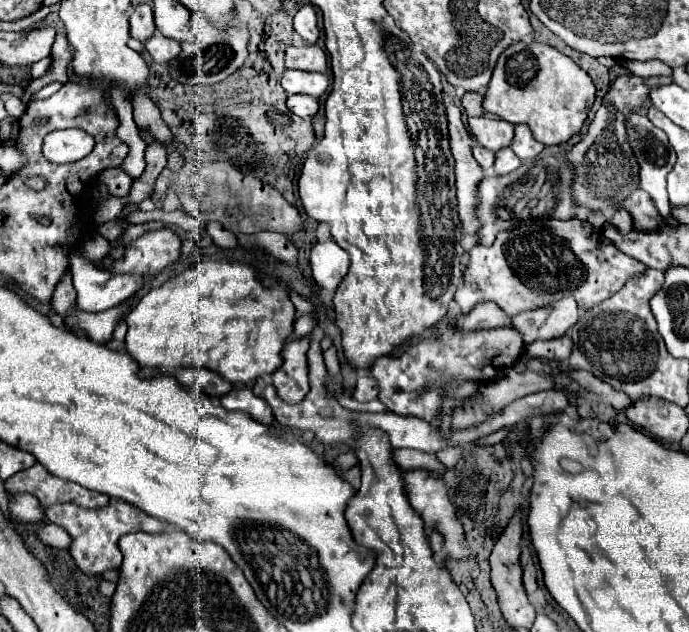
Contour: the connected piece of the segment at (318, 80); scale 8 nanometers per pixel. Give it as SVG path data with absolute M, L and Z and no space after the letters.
M285 70L281 78L281 86L289 94L309 94L319 98L329 88L327 74L319 72L303 72L303 70Z

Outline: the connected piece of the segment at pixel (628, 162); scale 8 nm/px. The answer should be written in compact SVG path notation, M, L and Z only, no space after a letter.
M623 74L605 94L593 122L589 124L587 134L579 144L571 148L571 154L569 154L569 162L573 164L575 176L577 176L573 186L573 198L577 206L599 210L607 218L611 218L611 214L615 212L615 206L623 202L633 190L637 190L639 166L631 146L627 144L623 120L625 120L625 114L633 112L643 104L643 100L647 100L647 90L655 84L659 84L657 76L641 78L633 74Z

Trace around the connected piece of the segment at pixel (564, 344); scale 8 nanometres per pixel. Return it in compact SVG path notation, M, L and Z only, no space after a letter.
M553 338L553 340L537 340L525 346L527 356L549 358L549 360L567 360L571 356L571 338Z

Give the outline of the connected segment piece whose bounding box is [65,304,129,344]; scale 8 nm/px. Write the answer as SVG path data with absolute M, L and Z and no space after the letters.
M119 304L103 312L85 312L81 308L73 308L71 314L65 318L65 324L71 330L81 330L87 334L89 340L97 344L107 344L113 338L115 326L121 322L121 318L127 314L127 306Z

